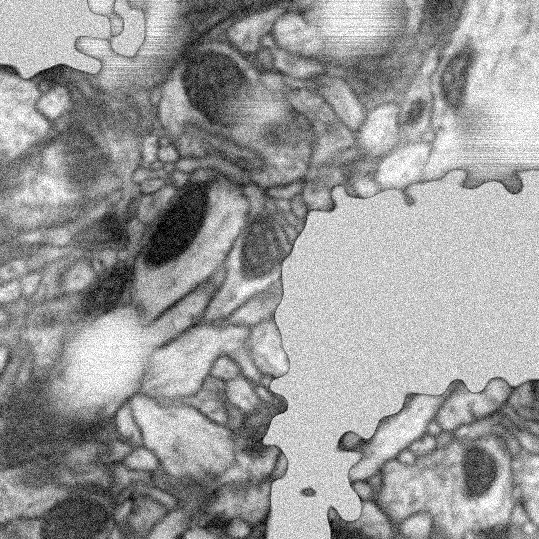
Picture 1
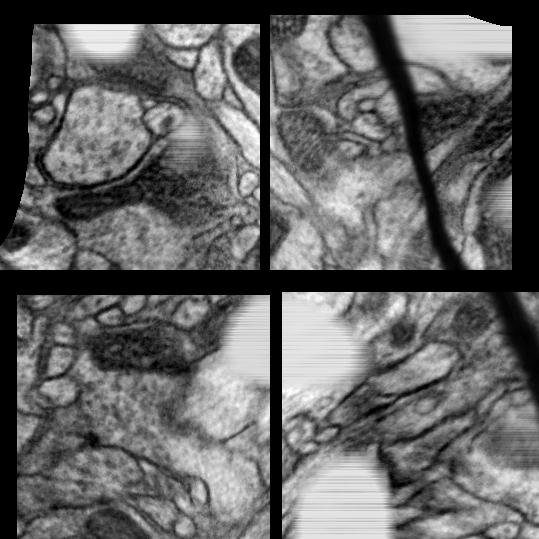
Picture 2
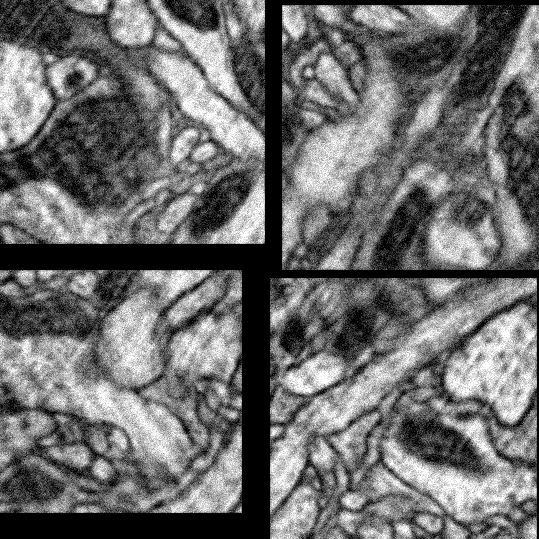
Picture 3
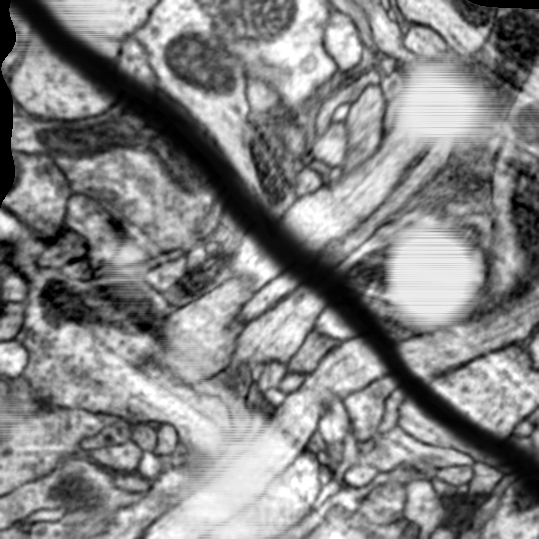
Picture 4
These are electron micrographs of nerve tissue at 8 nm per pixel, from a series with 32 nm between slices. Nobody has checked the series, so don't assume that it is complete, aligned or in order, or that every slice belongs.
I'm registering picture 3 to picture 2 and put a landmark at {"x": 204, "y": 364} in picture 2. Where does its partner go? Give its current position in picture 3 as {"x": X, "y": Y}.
{"x": 104, "y": 323}

